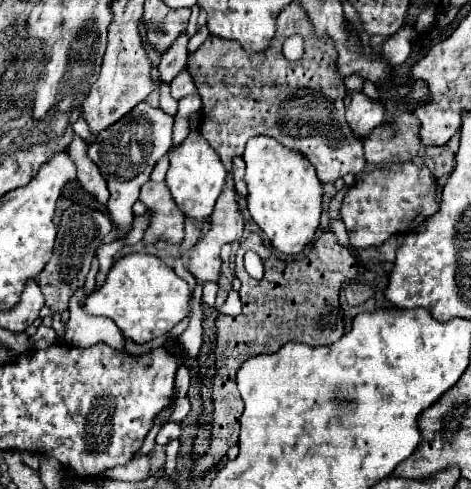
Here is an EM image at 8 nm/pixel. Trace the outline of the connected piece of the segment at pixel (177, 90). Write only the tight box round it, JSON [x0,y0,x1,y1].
[170,69,196,99]

